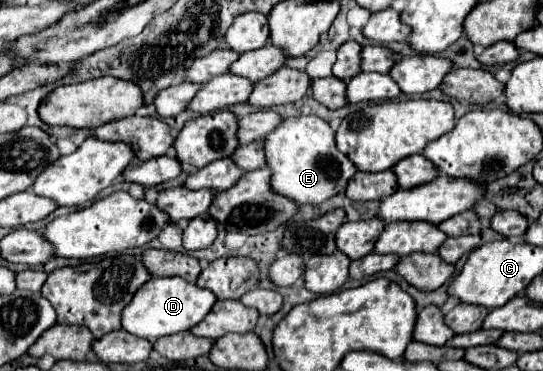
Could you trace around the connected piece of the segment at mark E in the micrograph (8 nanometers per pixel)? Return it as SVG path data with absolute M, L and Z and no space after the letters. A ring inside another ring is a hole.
M291 117L265 137L265 155L273 171L271 187L299 205L319 205L345 191L357 167L335 145L335 131L321 117Z

